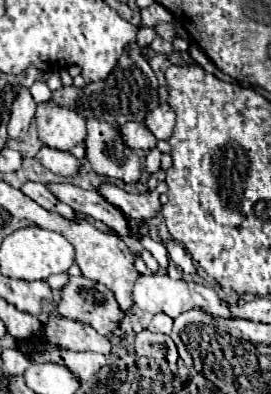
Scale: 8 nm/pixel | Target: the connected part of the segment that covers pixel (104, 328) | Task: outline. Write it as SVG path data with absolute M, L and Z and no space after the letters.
M71 277L61 289L57 311L63 317L89 323L101 335L109 337L113 327L121 321L121 309L113 297L113 291L87 277Z

